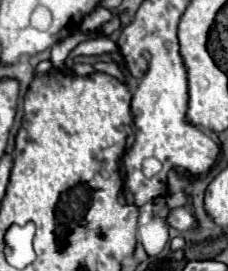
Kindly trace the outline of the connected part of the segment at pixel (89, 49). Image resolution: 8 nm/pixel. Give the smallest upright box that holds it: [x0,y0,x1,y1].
[66,38,118,69]

